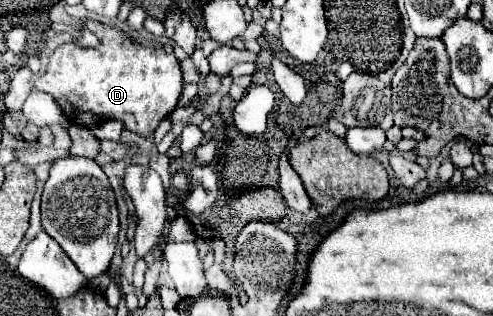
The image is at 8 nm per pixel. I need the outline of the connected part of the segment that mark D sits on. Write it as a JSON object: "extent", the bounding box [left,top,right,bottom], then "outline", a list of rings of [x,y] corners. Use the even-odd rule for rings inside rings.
{"extent":[35,23,183,135],"outline":[[[97,23],[97,37],[99,37],[99,47],[77,47],[75,43],[61,45],[53,51],[49,57],[45,73],[35,81],[35,87],[43,93],[49,93],[59,107],[63,109],[69,119],[73,119],[75,125],[81,127],[93,127],[99,125],[101,121],[107,119],[119,119],[123,121],[125,129],[139,133],[139,135],[153,135],[157,129],[159,121],[165,119],[171,109],[175,109],[181,89],[183,89],[183,79],[181,79],[181,67],[179,61],[173,53],[165,53],[161,47],[143,47],[139,45],[133,37],[129,37],[123,29],[117,25],[103,25]]]}

